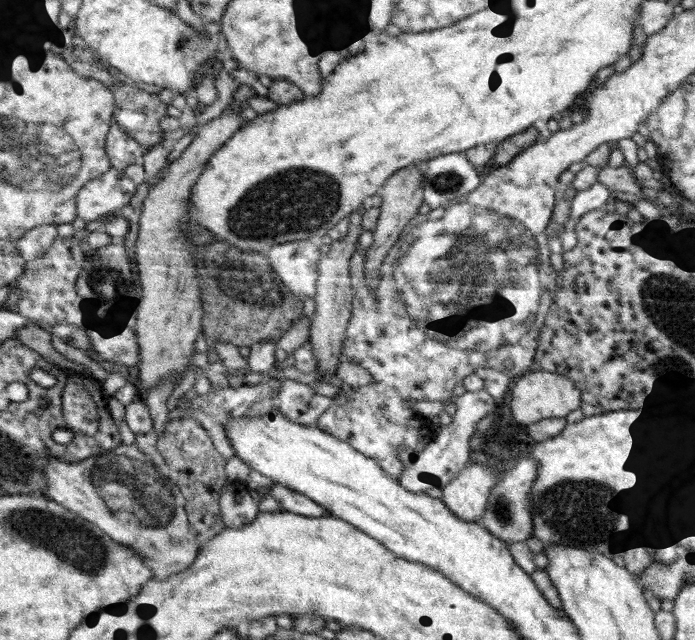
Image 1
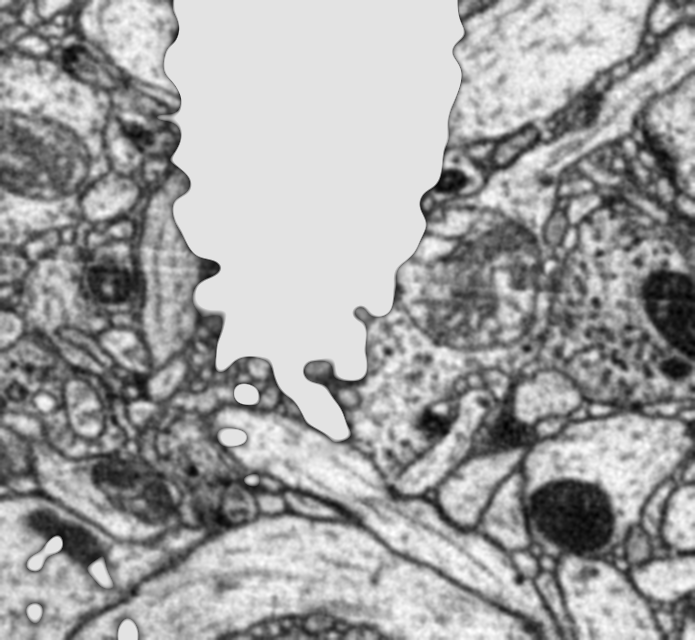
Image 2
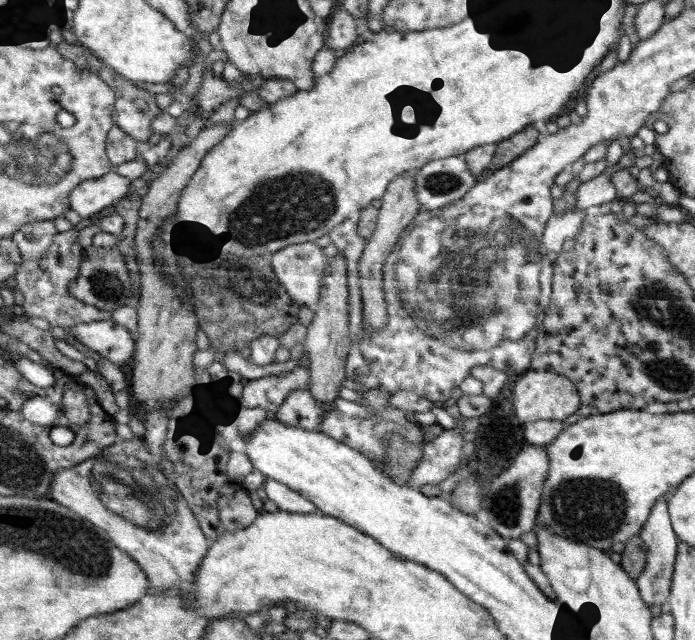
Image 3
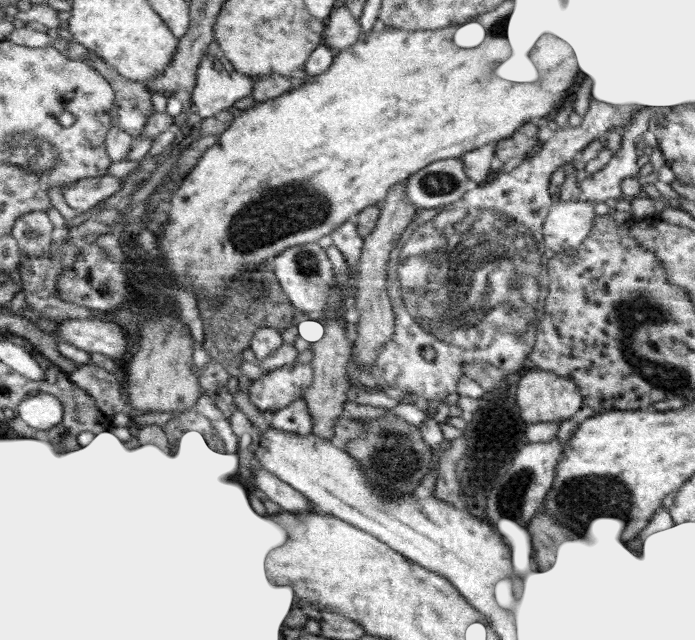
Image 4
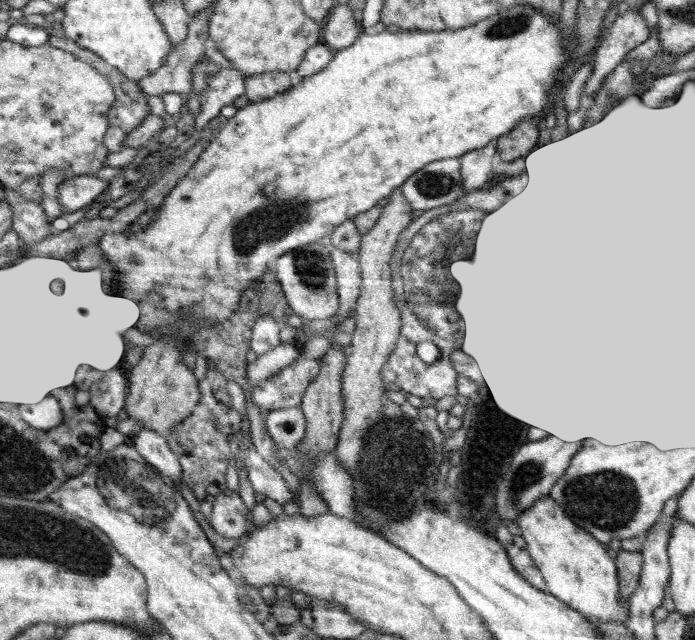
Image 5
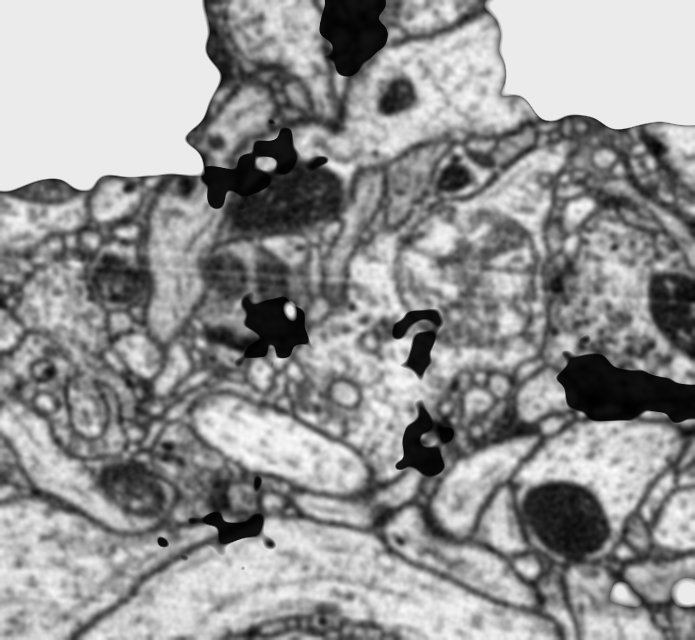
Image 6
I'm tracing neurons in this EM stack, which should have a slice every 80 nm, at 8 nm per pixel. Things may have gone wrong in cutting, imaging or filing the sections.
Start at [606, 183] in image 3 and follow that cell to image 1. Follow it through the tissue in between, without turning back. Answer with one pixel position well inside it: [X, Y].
[599, 195]

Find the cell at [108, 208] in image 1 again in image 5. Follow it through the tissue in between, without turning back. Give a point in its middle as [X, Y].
[75, 192]

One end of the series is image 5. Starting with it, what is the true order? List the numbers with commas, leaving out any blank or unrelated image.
5, 4, 3, 1, 2, 6

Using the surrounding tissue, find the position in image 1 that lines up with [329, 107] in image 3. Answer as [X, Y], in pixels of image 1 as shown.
[329, 107]

